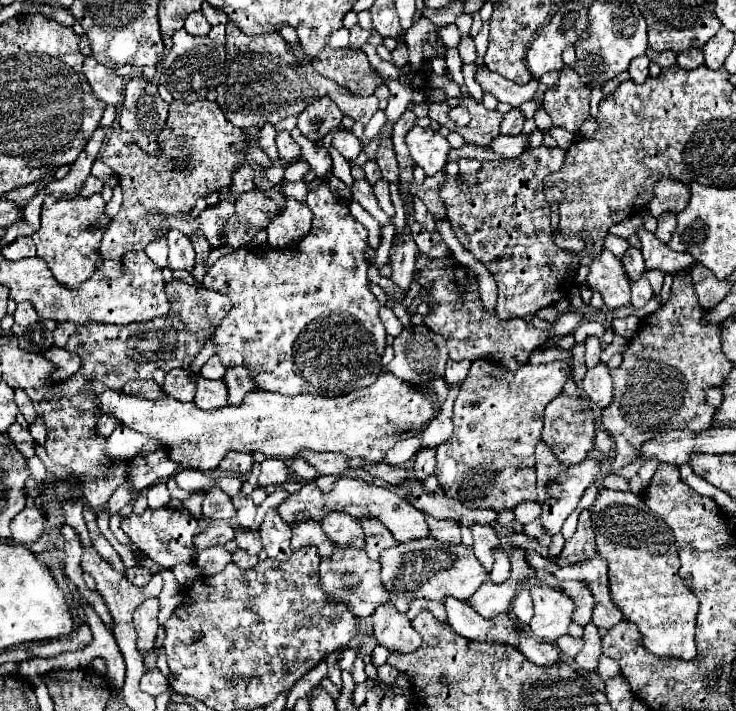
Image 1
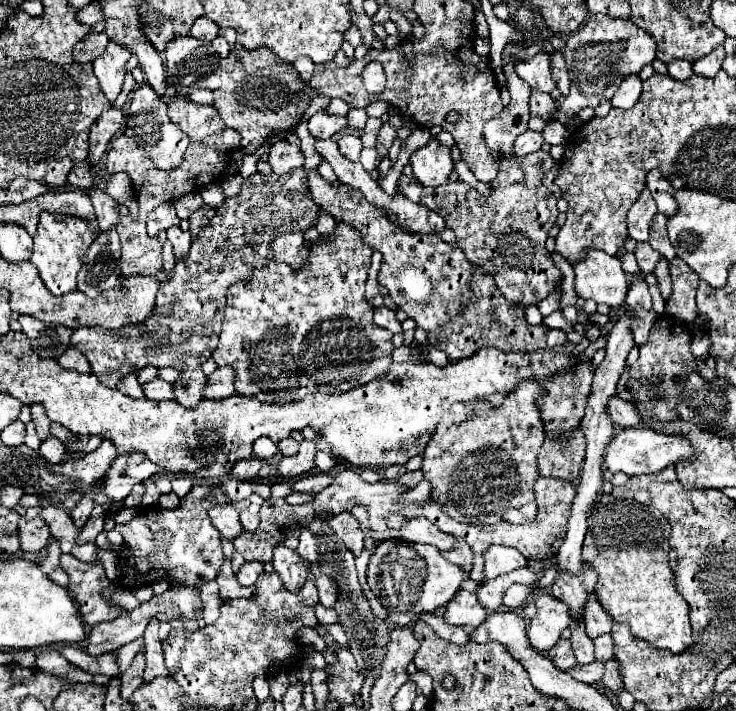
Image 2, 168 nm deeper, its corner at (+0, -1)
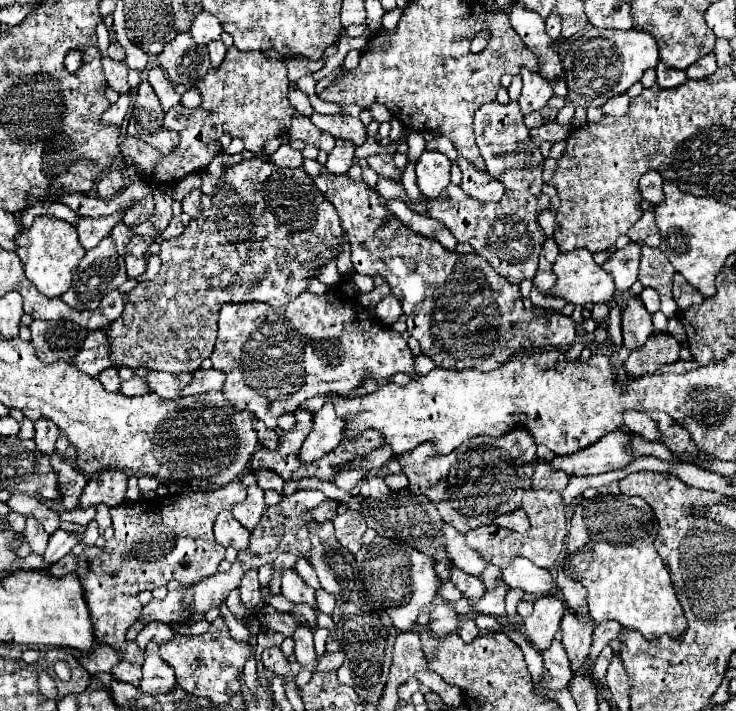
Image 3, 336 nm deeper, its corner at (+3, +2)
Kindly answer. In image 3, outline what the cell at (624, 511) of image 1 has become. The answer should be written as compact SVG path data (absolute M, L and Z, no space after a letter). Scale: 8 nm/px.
M598 494L596 498L578 498L576 508L570 518L568 538L566 538L566 572L570 578L578 580L588 590L588 608L594 622L618 620L624 628L640 632L646 640L656 640L664 634L678 636L686 630L686 618L676 592L670 582L668 568L664 566L660 554L654 548L654 538L658 534L658 522L652 508L642 498L630 498L626 494Z

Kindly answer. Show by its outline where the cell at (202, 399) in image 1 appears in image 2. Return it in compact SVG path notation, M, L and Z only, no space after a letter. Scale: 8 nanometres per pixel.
M201 369L183 371L181 377L173 383L175 401L183 407L197 407L203 401L203 389L207 383L207 375Z

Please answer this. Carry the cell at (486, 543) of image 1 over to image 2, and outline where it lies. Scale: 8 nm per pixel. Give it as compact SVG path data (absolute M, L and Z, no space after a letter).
M501 545L489 547L489 551L485 551L483 557L485 557L485 569L483 569L483 581L481 583L527 565L527 559L517 549L501 547Z

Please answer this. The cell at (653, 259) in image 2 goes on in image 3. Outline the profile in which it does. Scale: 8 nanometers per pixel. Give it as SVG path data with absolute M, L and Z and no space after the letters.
M630 242L628 246L616 250L602 264L602 268L614 278L616 290L624 292L624 290L630 290L630 286L638 278L638 262L640 262L640 244Z

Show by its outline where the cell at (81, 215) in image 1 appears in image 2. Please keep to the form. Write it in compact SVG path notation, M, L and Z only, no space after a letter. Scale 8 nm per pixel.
M41 213L31 263L39 269L39 275L47 289L53 295L65 295L69 291L75 291L77 287L77 273L83 267L83 259L87 255L87 249L95 241L95 231L87 219L75 217L75 215L55 215L55 213Z

